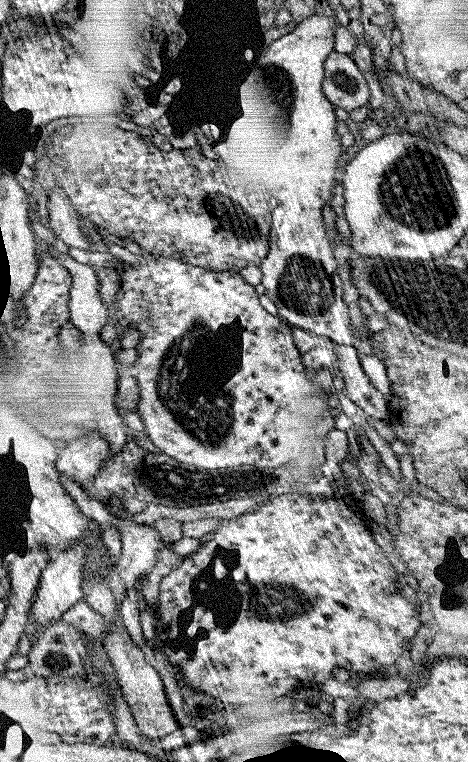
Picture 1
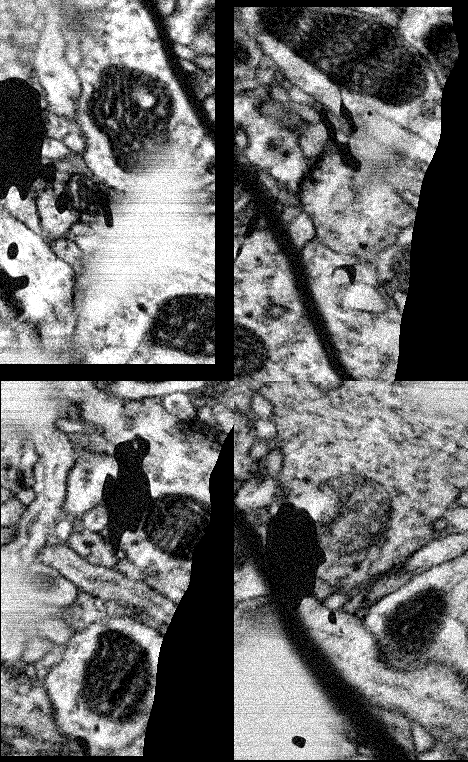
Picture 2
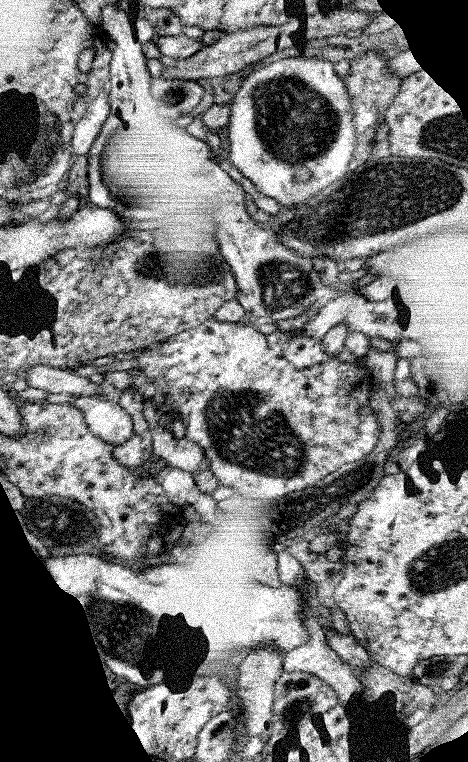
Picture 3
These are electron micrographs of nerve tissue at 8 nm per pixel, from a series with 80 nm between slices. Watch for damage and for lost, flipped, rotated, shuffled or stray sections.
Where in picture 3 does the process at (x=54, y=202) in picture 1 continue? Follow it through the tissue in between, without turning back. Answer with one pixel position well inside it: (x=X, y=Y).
(x=40, y=377)

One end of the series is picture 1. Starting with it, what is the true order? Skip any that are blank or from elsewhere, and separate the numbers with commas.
1, 3, 2

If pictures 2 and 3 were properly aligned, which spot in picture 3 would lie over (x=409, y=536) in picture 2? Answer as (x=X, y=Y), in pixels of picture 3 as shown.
(x=67, y=115)

